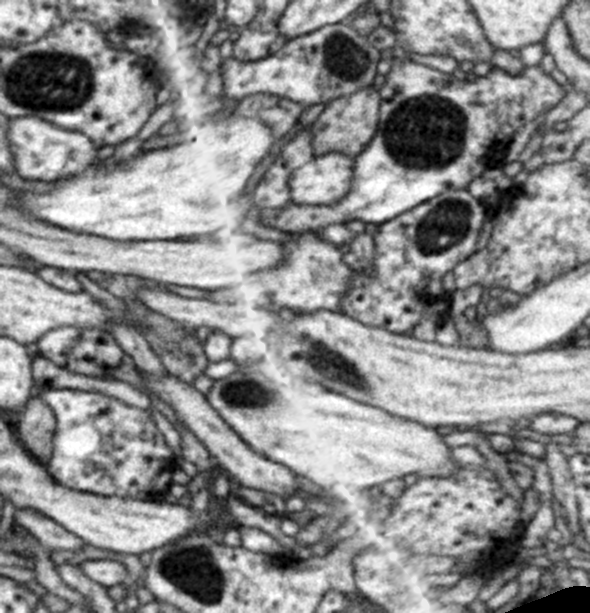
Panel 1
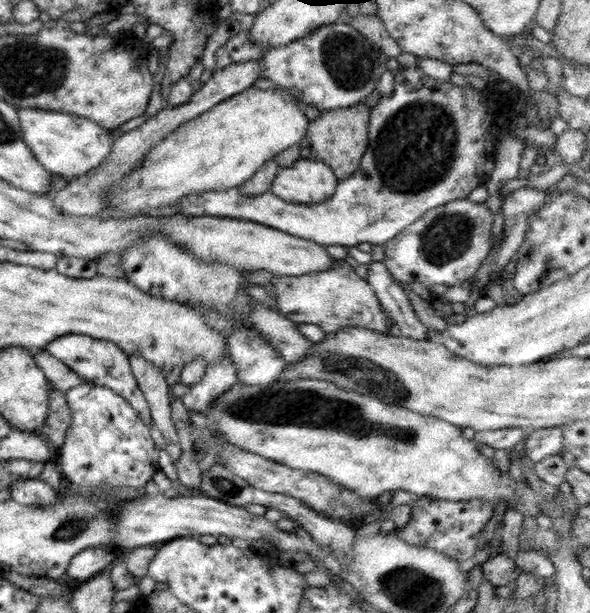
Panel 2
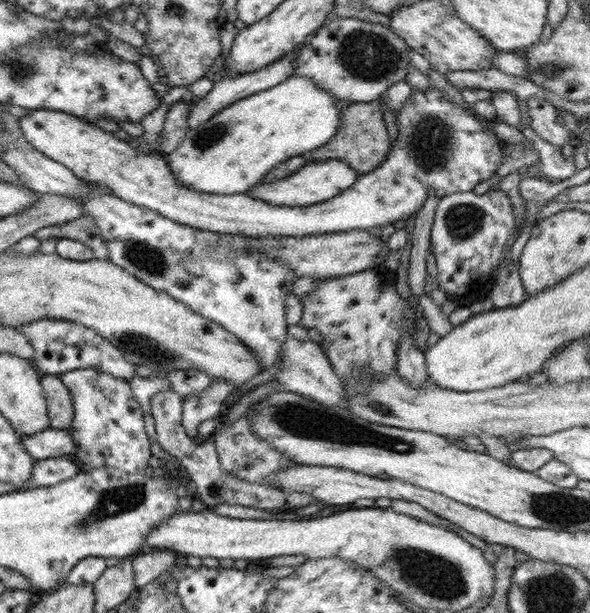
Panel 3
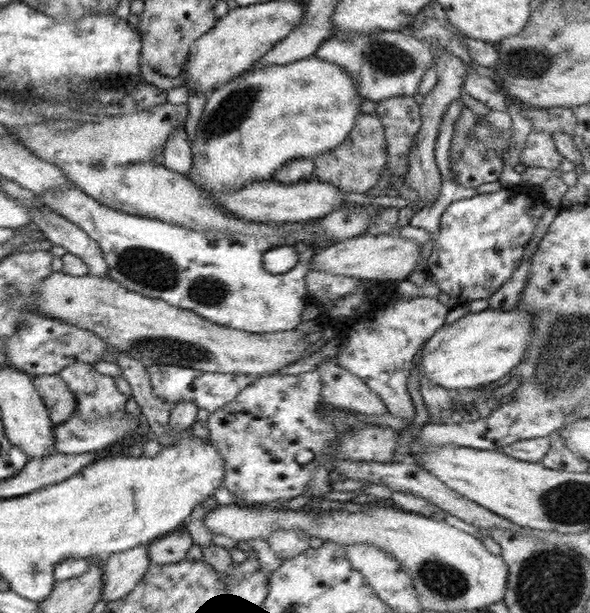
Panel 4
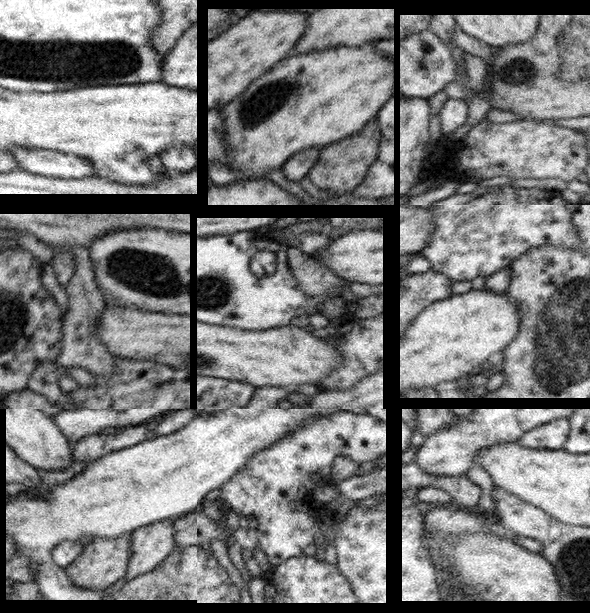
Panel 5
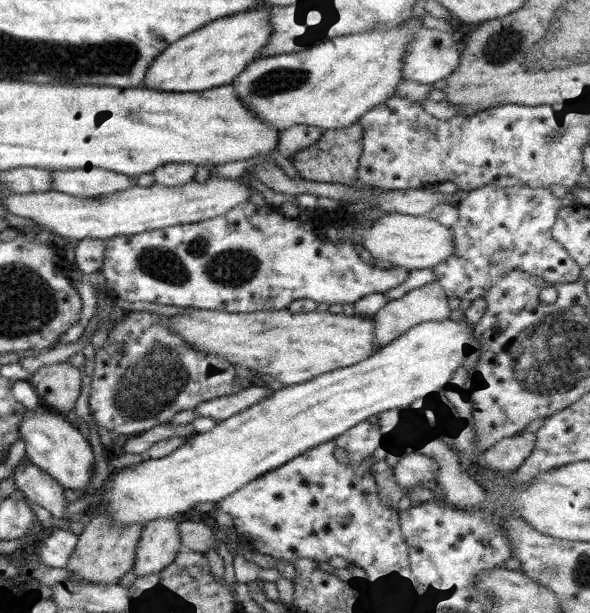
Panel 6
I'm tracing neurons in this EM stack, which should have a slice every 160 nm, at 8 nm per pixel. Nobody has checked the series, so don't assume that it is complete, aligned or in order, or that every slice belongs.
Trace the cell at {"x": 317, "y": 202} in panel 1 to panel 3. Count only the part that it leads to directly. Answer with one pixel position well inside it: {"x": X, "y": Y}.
{"x": 318, "y": 181}

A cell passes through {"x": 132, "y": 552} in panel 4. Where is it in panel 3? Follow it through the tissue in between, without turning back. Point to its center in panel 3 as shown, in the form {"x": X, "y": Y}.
{"x": 114, "y": 586}

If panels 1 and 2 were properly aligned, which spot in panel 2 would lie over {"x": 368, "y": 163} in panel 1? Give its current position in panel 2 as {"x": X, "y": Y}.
{"x": 360, "y": 182}

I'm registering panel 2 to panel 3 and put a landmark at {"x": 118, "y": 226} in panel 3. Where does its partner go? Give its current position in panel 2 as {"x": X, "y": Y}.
{"x": 118, "y": 232}

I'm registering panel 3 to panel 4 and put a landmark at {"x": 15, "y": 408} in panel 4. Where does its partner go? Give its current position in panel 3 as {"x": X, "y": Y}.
{"x": 25, "y": 405}

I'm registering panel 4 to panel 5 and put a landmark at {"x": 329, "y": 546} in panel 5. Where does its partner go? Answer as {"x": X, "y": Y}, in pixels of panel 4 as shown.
{"x": 341, "y": 537}

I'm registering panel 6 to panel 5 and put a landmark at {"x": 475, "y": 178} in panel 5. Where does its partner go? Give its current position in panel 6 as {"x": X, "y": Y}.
{"x": 467, "y": 172}

